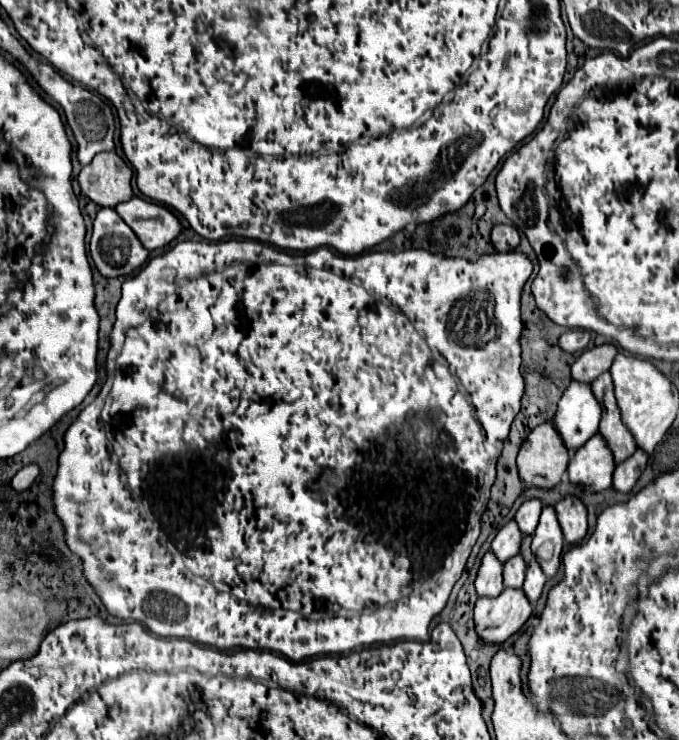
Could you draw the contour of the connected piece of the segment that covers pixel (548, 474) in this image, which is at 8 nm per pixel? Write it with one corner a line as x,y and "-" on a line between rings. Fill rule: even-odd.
544,422
530,432
520,448
516,464
526,488
550,490
560,484
568,466
568,450
560,442
552,422

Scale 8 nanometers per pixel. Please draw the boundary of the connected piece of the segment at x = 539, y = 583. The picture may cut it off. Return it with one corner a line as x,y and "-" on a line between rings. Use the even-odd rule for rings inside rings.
532,558
530,566
528,566
528,570
526,570
524,586
522,586
522,590
524,590
526,598
530,600
530,604
532,604
532,606
534,606
534,604
536,604
536,600
540,598
544,584
546,584
546,576
542,574
542,570
540,570
540,566
538,566
536,558

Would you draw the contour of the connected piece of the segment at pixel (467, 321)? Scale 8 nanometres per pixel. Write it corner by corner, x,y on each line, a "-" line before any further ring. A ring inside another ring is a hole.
188,240
188,242
178,242
166,254
152,258
136,276
128,278
122,284
122,298
116,308
116,322
110,332
110,352
106,358
108,373
113,374
116,370
114,384
106,398
106,404
104,404
104,394
100,394
92,404
88,404
80,412
74,424
66,430
64,450
60,452
60,458
58,458
58,474
52,484
52,506
54,506
54,514
60,518
64,526
66,546
70,548
72,554
76,554
82,560
84,578
94,588
96,596
100,598
108,614
114,618
122,618
122,620
142,622
152,634
162,636
162,638
190,638
192,642
214,646
218,650
232,650
232,648
270,650
270,652
278,652
286,656
292,662
300,662
300,660
314,656
346,654
346,652
352,652
364,646
372,646
372,644
394,644
400,640
428,640
430,638
428,626
432,618
444,610
448,596
452,592
452,586
462,576
462,570
472,552
472,546
476,544
480,536
480,518
488,504
490,486
494,482
494,476
490,472
490,454
484,448
484,442
490,442
492,446
500,448
502,442
508,438
514,416
520,412
520,400
524,394
524,376
520,372
520,364
522,364
522,358
520,358
520,352
522,352
520,350
520,332
522,332
520,296
522,296
522,288
526,280
530,278
532,270
534,270
532,262
520,252
484,254
478,260
466,260
466,258
452,258
446,254
432,254
422,248
402,250
396,254
394,252
370,252
362,256
342,256
338,252
332,252
330,248
318,248
318,250
296,256
296,254
286,254
282,250
276,250
274,246
252,242
252,240
224,240
224,242
210,242
210,244
-
108,442
112,446
112,454
116,454
116,462
110,458
-
120,472
126,474
128,486
120,482
-
146,602
154,604
154,610
146,612
144,608

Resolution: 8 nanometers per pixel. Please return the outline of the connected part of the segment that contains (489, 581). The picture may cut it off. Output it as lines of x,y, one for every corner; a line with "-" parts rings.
488,552
482,558
482,566
478,570
476,594
486,596
486,598
494,598
502,590
504,590
504,586
502,586
502,566
500,566
500,562
496,562
494,554

